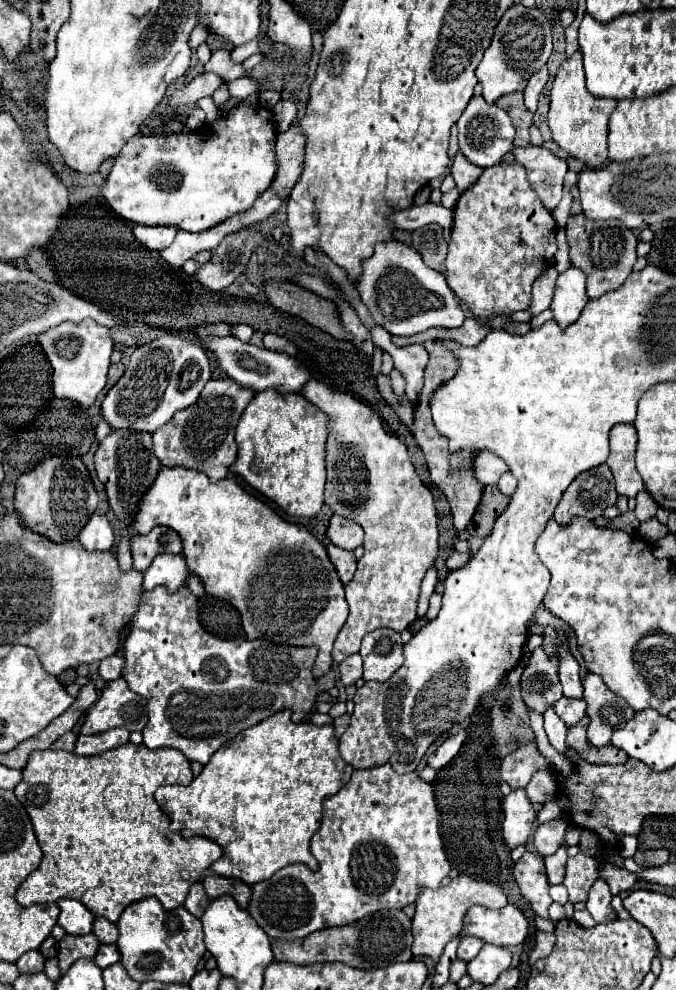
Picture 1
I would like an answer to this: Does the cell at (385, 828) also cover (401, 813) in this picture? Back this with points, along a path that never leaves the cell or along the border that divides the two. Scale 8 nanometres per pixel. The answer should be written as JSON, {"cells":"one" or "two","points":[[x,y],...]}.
{"cells":"one","points":[[386,828]]}

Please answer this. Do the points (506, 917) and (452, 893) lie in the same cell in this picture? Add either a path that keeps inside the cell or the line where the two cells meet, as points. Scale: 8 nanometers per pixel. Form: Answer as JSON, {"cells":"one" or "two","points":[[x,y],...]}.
{"cells":"two","points":[[460,935],[463,929],[464,917],[472,907],[481,905],[486,909],[498,910],[508,904]]}

